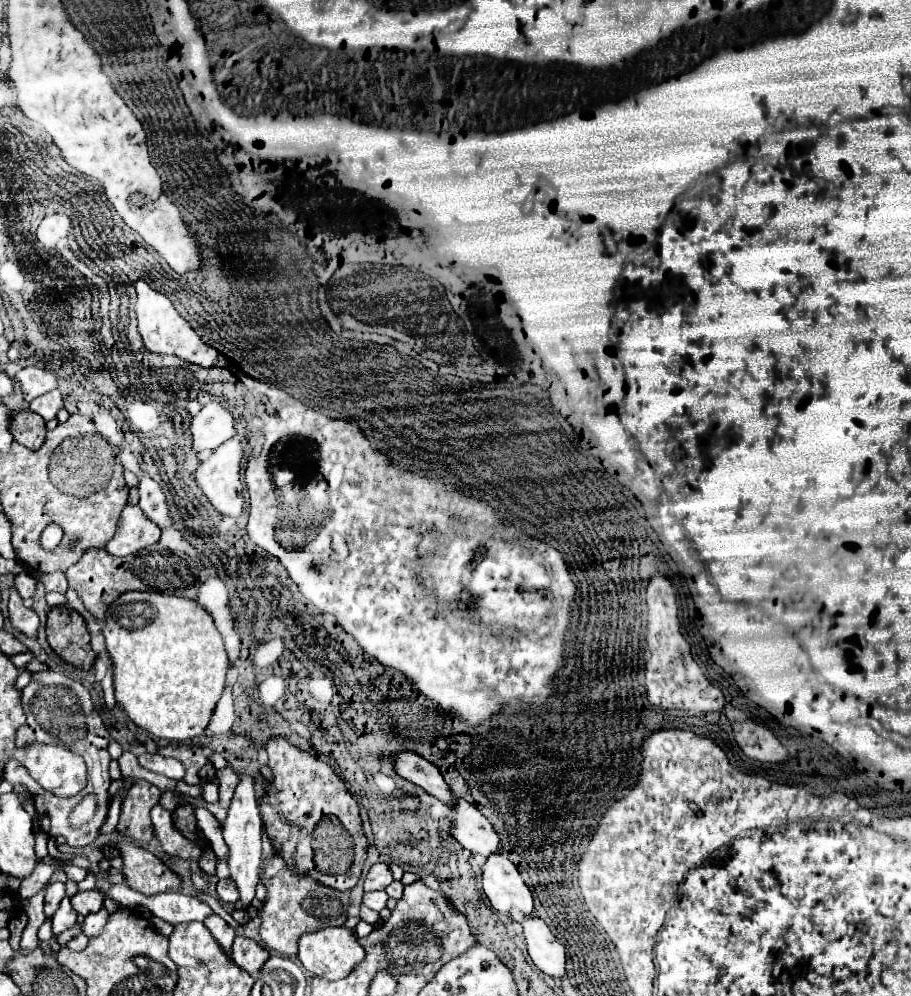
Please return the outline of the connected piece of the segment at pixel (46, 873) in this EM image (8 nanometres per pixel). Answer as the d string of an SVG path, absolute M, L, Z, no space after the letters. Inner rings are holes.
M38 863L32 874L21 881L19 887L20 897L28 899L42 890L48 884L54 870L58 870L58 864Z

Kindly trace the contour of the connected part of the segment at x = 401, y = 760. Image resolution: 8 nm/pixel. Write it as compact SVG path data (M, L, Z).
M396 752L396 754L392 754L392 768L400 778L420 786L430 796L452 804L454 796L448 790L440 770L434 764L430 764L428 760L424 760L422 756L418 756L414 752Z

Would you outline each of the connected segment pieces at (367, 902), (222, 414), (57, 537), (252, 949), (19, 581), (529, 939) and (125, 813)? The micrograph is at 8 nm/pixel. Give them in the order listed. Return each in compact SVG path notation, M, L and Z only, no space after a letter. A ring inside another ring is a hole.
M384 890L366 892L363 895L362 903L368 908L379 912L386 907L388 899L389 897Z
M218 402L206 404L190 424L192 432L192 450L202 452L202 450L214 450L222 442L230 440L234 436L234 416L230 414L228 408L220 406Z
M54 524L54 526L48 526L46 530L44 530L44 534L42 534L42 546L46 546L46 548L56 548L58 544L60 544L60 540L62 540L62 528L58 526L58 524Z
M236 936L234 950L232 950L232 962L238 964L238 968L256 976L262 964L268 960L268 956L270 956L268 950L264 950L258 942L244 938L244 936Z
M16 574L14 576L14 588L18 590L18 594L26 600L26 598L32 598L34 590L36 590L36 580L34 576L30 574Z
M524 916L524 942L534 966L554 978L566 976L566 948L538 916Z
M142 780L142 786L132 786L128 796L122 800L118 830L138 844L148 844L154 838L150 810L154 804L158 804L158 800L160 790L150 782Z

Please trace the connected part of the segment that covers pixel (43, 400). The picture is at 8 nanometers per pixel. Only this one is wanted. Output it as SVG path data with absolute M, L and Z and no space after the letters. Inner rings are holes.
M52 390L52 392L48 392L48 394L44 394L44 396L38 396L38 398L34 398L34 400L30 402L30 410L36 412L36 414L40 414L44 420L56 418L56 412L58 412L62 406L64 406L64 402L62 402L60 390L56 390L56 392Z

